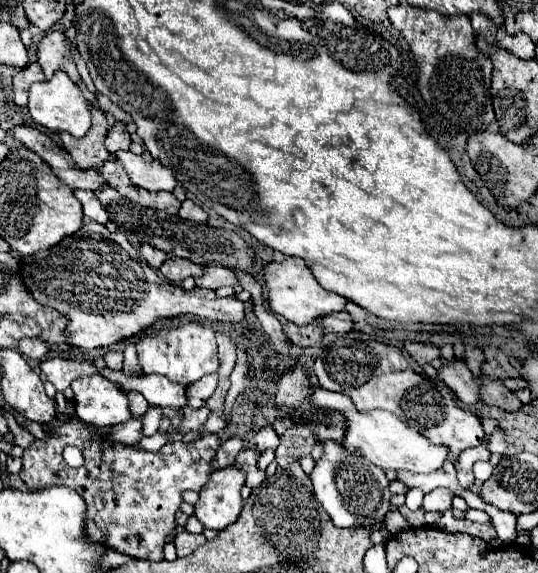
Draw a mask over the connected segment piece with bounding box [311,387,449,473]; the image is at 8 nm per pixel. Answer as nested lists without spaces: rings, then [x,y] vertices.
[[[323,387],[311,389],[311,405],[319,407],[319,409],[339,411],[347,421],[343,447],[351,453],[363,455],[365,459],[379,465],[381,469],[407,469],[407,471],[415,471],[415,473],[431,473],[435,469],[439,469],[443,465],[443,461],[447,459],[447,453],[449,453],[447,447],[433,445],[429,439],[425,439],[421,433],[411,429],[407,423],[403,423],[391,411],[375,409],[375,411],[359,413],[347,395],[327,391]]]

